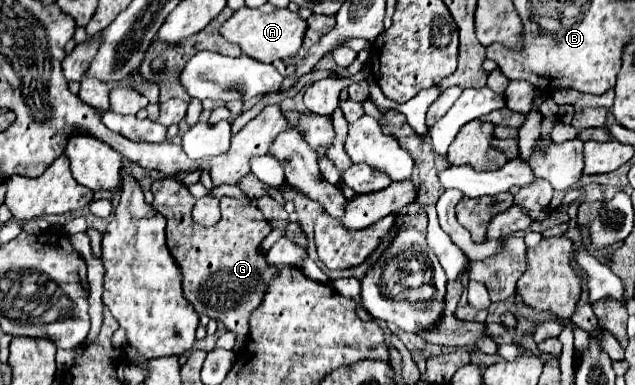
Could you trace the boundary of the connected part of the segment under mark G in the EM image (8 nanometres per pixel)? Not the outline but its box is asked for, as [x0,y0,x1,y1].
[151,177,277,351]

